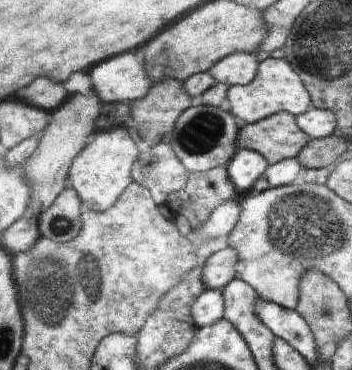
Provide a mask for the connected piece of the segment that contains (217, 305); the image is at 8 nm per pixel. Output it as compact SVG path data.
M205 289L192 304L192 316L199 328L212 326L226 313L226 300L219 290Z

